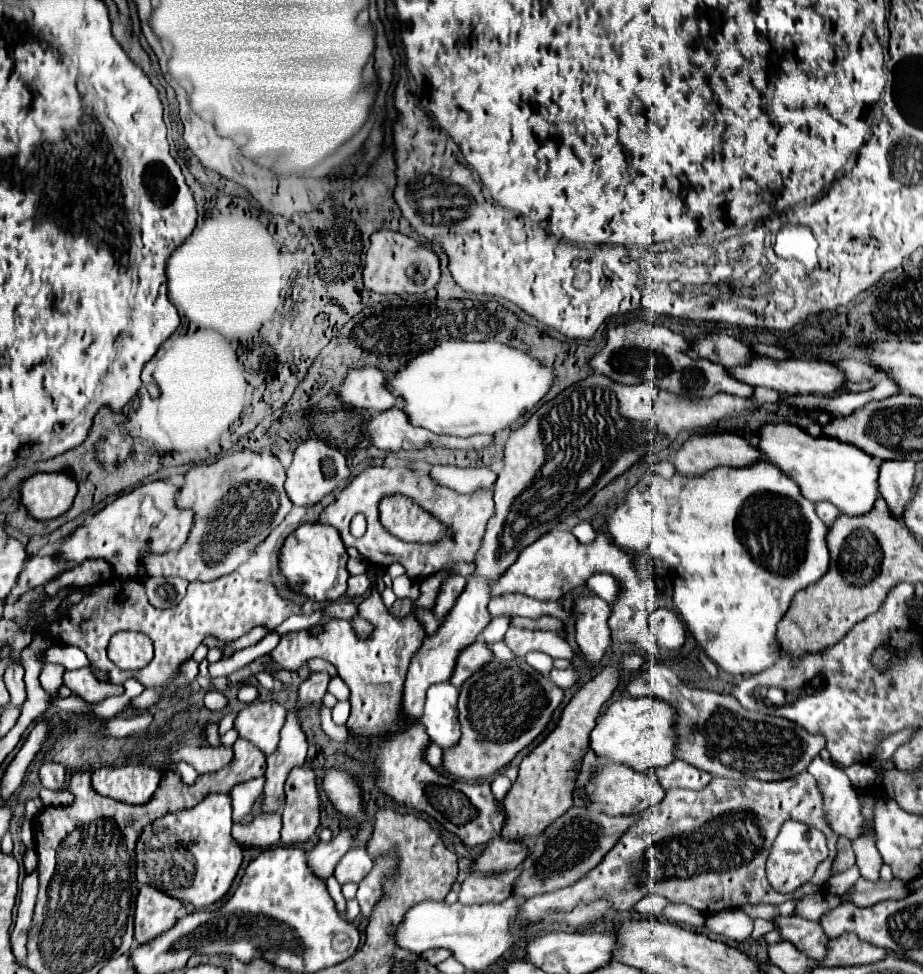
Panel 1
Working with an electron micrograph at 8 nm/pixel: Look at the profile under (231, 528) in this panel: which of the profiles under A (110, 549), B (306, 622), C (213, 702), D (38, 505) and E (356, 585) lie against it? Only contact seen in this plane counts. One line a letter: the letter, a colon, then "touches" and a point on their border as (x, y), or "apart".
A: touches (186, 536)
B: apart
C: apart
D: apart
E: apart

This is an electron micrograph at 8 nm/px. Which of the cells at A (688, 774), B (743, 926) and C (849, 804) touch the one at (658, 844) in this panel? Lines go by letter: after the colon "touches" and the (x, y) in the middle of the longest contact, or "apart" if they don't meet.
A: touches (690, 788)
B: touches (721, 911)
C: touches (822, 802)

